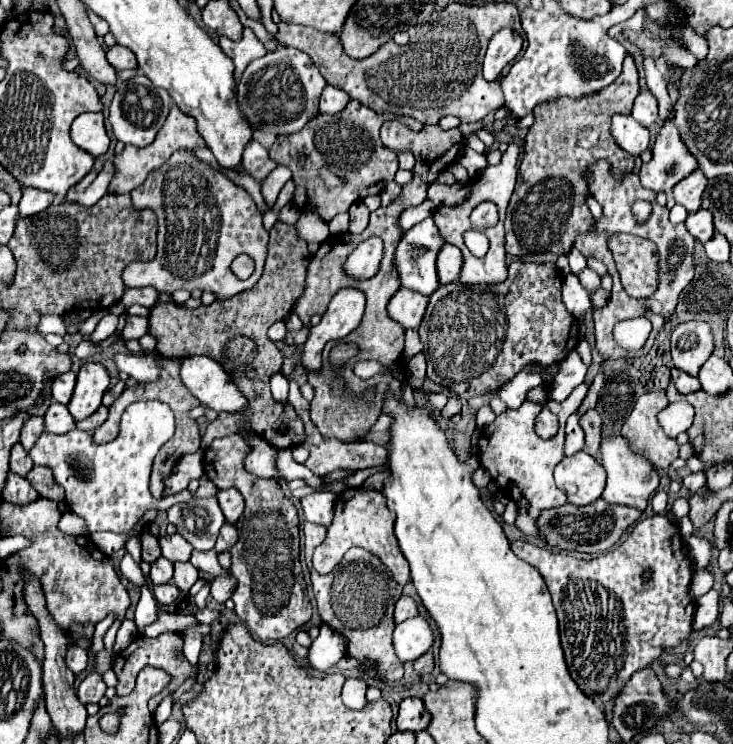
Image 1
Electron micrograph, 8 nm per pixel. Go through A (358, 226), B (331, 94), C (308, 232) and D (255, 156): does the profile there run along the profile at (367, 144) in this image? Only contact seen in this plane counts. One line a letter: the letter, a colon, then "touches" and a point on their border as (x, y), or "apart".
A: touches (353, 203)
B: touches (335, 113)
C: touches (317, 214)
D: touches (270, 158)

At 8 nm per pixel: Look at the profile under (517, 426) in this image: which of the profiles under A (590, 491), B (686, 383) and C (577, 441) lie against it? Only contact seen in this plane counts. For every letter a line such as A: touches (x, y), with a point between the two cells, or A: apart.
A: touches (554, 480)
B: apart
C: touches (565, 432)

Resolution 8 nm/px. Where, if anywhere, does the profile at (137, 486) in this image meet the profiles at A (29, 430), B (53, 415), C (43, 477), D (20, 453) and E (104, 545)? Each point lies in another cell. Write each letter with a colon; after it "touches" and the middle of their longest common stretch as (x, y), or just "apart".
A: touches (36, 440)
B: touches (59, 434)
C: touches (53, 478)
D: touches (30, 458)
E: touches (111, 532)

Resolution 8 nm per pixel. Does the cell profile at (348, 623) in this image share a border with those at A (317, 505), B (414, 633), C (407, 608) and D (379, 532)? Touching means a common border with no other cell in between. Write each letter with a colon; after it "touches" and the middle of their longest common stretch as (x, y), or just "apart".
A: touches (316, 524)
B: touches (393, 646)
C: touches (393, 609)
D: touches (345, 553)

